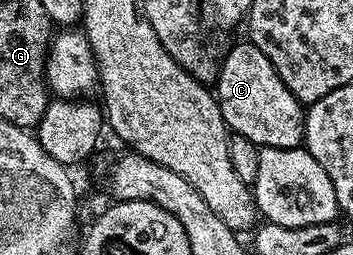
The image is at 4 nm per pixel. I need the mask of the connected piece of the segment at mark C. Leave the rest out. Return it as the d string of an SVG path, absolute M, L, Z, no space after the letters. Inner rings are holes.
M242 41L242 45L235 46L219 61L215 96L225 125L259 147L298 148L305 140L306 110L302 102L297 101L283 79L279 79L271 59L267 59L267 55L263 55L263 51L259 51L252 41Z

